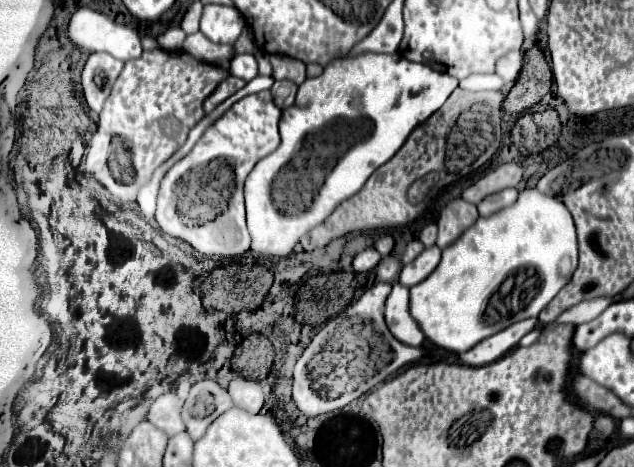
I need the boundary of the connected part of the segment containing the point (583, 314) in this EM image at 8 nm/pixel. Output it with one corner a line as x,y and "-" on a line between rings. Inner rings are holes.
593,297
587,301
577,303
575,307
567,309
567,313
563,313
555,323
585,323
595,319
597,315
601,315
611,303
615,301
615,297

